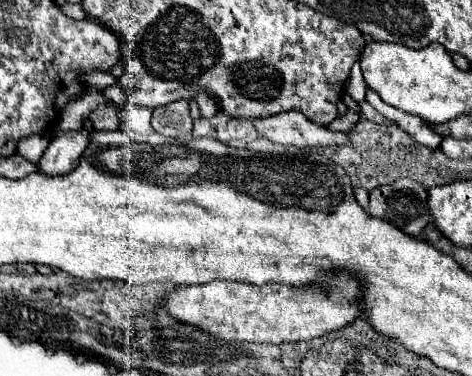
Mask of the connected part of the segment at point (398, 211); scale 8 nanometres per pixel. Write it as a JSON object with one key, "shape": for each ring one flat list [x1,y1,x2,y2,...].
{"shape":[[399,178,391,184,379,186,369,196,369,214,387,220,409,236,419,236,431,220,427,190,421,182]]}

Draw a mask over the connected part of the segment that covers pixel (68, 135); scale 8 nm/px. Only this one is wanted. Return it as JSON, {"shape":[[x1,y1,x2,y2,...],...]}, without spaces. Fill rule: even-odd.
{"shape":[[81,128,77,132,59,132,47,146,39,160,39,172,43,174,67,174,79,164,79,156,87,148,91,132]]}

